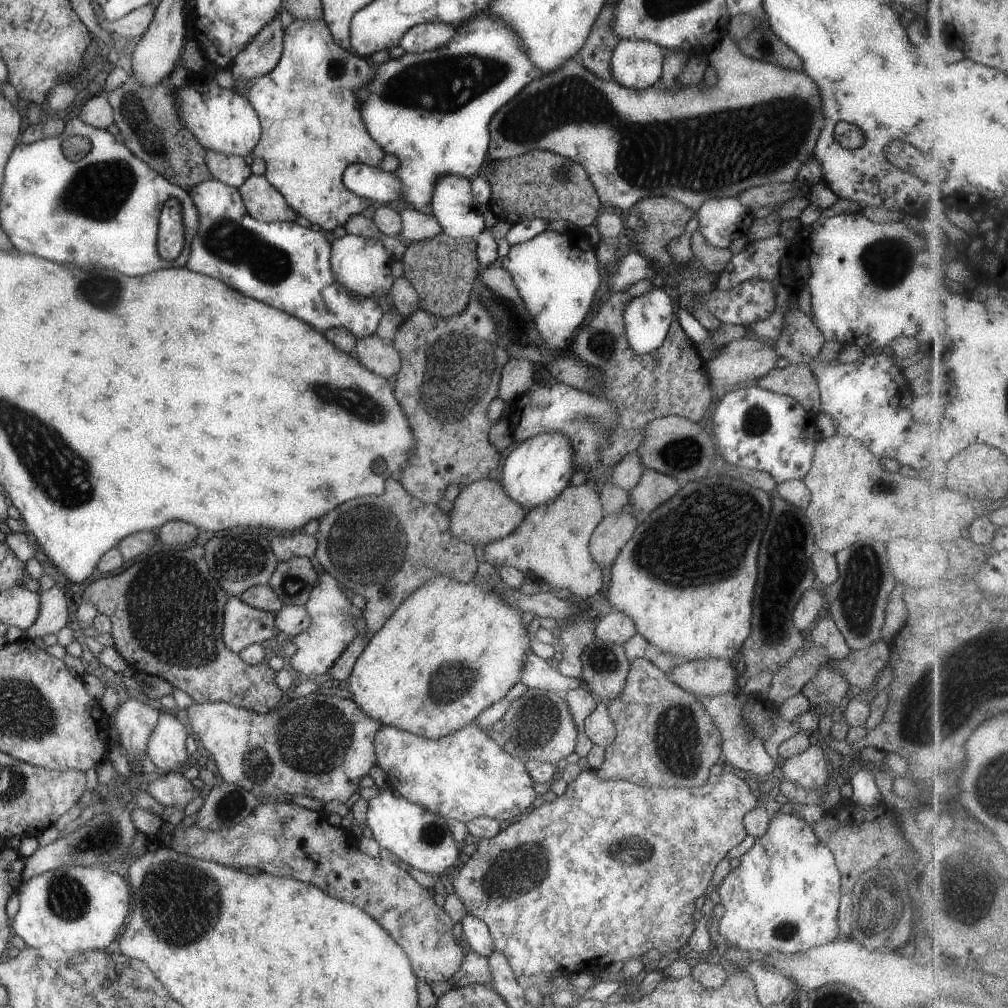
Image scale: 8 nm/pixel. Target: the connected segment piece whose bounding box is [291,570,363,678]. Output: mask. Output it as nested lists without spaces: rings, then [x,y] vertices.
[[[328,572],[319,575],[316,586],[311,590],[308,602],[303,606],[310,615],[310,626],[291,638],[298,646],[297,653],[291,659],[292,670],[296,675],[306,678],[310,674],[324,674],[335,660],[346,650],[346,647],[358,634],[354,625],[363,612],[345,595],[336,579]]]

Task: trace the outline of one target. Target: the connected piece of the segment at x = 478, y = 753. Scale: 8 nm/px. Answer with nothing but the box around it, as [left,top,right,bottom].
[375,724,537,823]

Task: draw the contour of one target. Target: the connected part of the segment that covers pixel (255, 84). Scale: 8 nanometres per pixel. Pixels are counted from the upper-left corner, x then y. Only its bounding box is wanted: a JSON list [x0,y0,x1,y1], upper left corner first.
[235,18,385,231]

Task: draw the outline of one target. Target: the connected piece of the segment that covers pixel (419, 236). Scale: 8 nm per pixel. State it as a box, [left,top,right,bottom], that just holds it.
[398,207,442,243]

